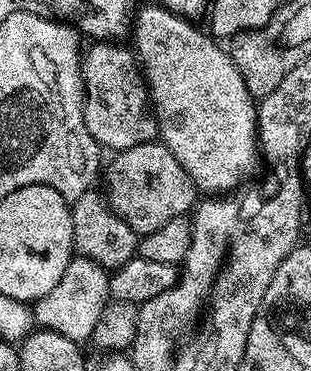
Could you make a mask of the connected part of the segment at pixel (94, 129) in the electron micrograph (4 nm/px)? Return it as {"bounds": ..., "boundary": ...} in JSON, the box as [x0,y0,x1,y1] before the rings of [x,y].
{"bounds":[80,41,158,153],"boundary":[[[94,41],[91,47],[81,52],[80,66],[82,69],[82,112],[84,125],[88,133],[103,148],[110,153],[117,153],[124,149],[132,149],[138,143],[155,142],[158,133],[158,122],[154,120],[154,112],[150,102],[150,93],[146,86],[142,68],[135,52],[129,46],[121,47],[118,41]]]}

